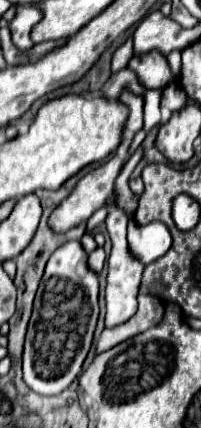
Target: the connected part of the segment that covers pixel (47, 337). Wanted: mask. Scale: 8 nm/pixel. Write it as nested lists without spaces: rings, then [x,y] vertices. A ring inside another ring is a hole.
[[[68,241],[58,247],[48,259],[34,299],[22,353],[22,371],[26,385],[40,395],[56,395],[64,391],[82,371],[82,363],[92,345],[96,319],[98,277],[88,267],[88,253],[80,245],[80,241]]]

